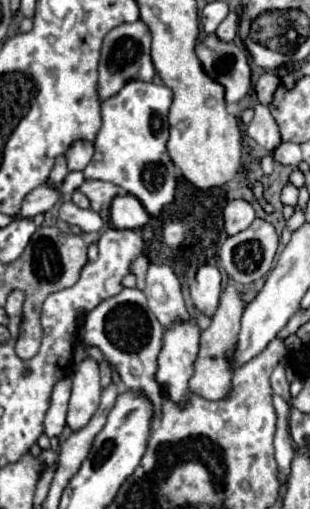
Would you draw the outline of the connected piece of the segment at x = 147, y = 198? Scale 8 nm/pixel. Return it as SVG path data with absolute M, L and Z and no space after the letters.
M126 83L118 95L102 101L102 127L94 139L94 157L84 169L86 179L110 181L138 197L152 217L158 217L176 193L176 167L166 151L170 105L172 91L166 85Z

